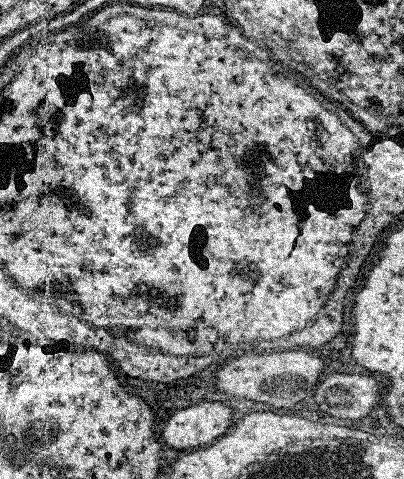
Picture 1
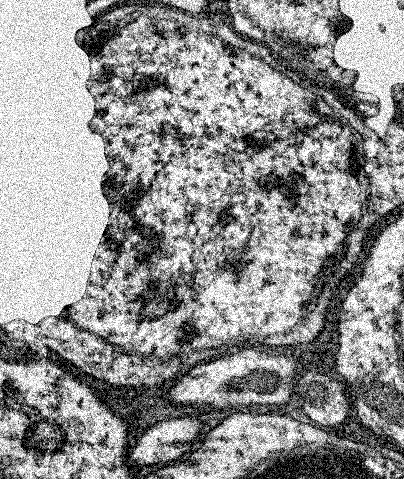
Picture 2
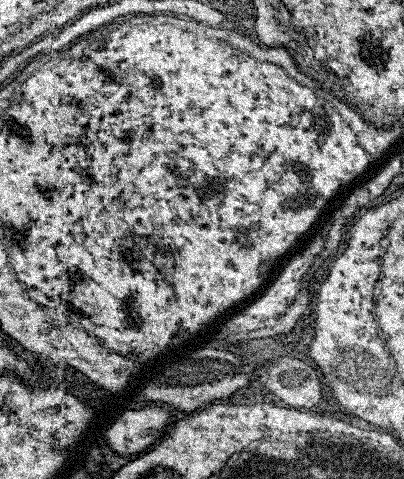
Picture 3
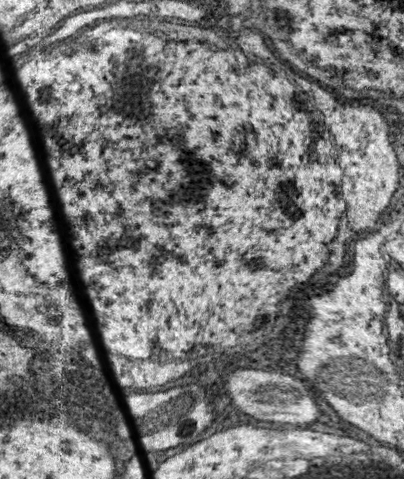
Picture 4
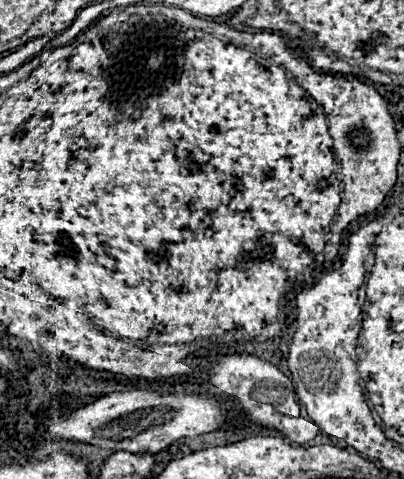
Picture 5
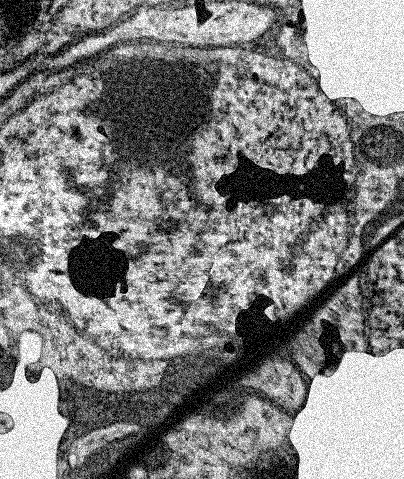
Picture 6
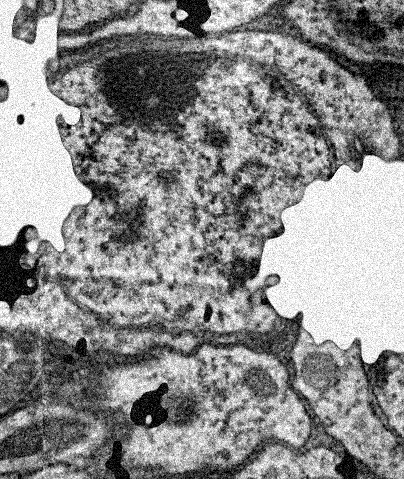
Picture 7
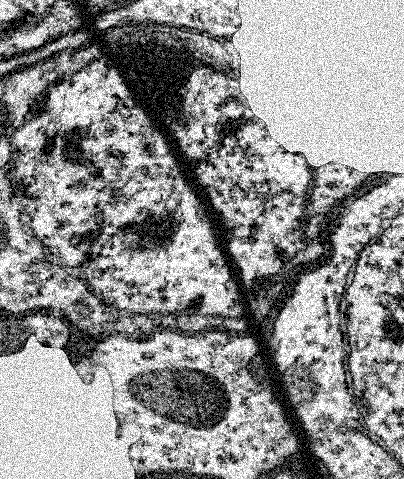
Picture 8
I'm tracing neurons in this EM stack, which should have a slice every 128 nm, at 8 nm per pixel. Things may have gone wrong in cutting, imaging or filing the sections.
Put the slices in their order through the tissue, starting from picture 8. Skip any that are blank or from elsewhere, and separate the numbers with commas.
8, 7, 6, 5, 4, 3, 2, 1

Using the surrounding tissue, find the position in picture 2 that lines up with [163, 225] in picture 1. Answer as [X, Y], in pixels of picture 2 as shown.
[165, 218]

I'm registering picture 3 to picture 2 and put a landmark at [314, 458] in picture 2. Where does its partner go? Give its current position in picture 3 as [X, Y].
[305, 442]

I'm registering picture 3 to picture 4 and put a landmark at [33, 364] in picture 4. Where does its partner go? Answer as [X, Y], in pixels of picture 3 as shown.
[34, 378]

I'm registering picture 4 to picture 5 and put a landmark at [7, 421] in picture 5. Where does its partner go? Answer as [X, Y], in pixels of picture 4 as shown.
[13, 413]

